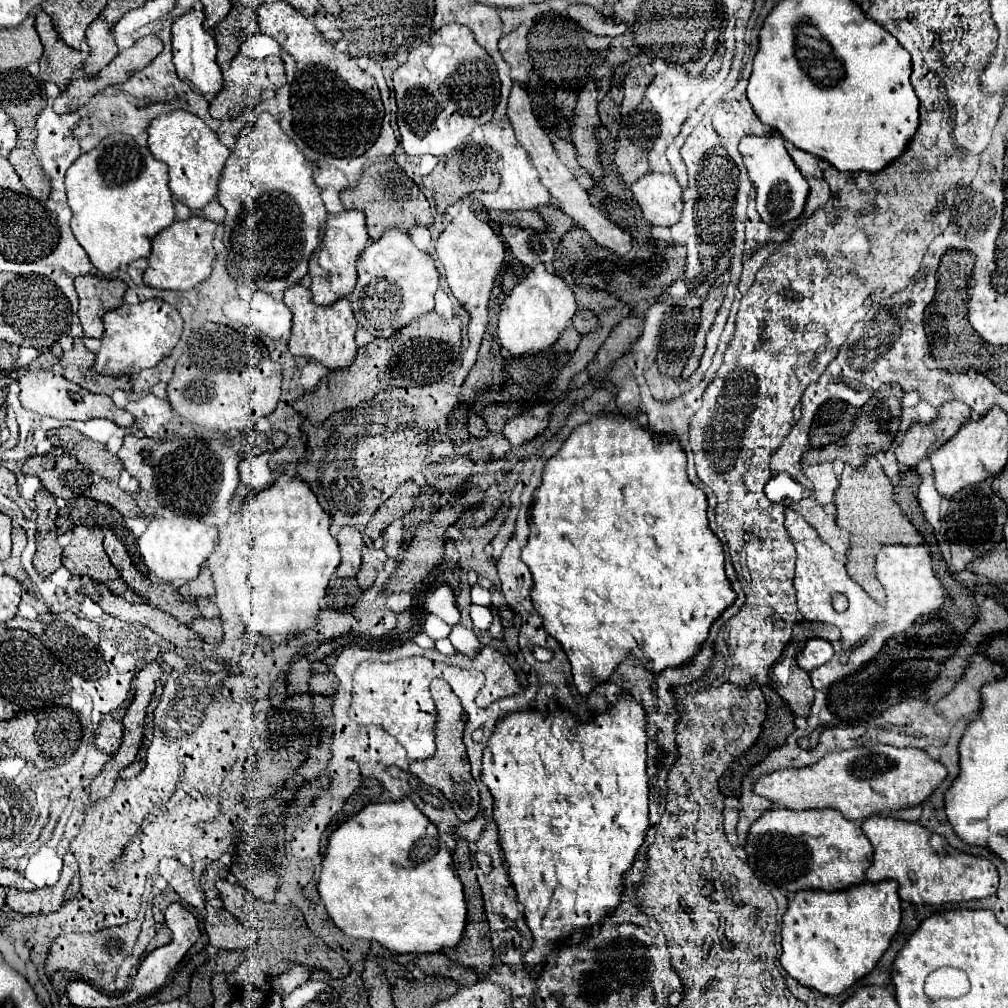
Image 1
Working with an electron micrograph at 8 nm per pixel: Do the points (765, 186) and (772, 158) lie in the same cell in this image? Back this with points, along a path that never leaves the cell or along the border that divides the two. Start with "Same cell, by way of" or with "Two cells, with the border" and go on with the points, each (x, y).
Same cell, by way of (770, 172)

